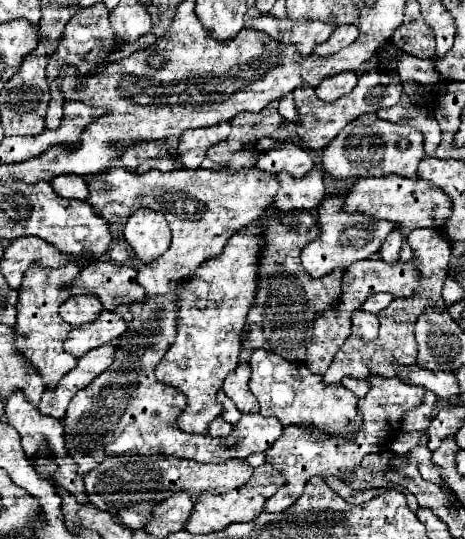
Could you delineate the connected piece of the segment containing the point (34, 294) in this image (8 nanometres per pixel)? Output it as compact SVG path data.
M33 262L25 276L23 284L19 290L19 302L17 302L17 350L31 360L31 364L41 372L45 386L55 388L57 382L67 374L69 370L75 368L77 358L67 354L63 350L63 342L71 330L71 326L61 320L59 316L59 306L71 298L73 294L67 288L67 282L75 280L81 274L81 268L75 262L67 262L61 268L45 268L37 262Z

